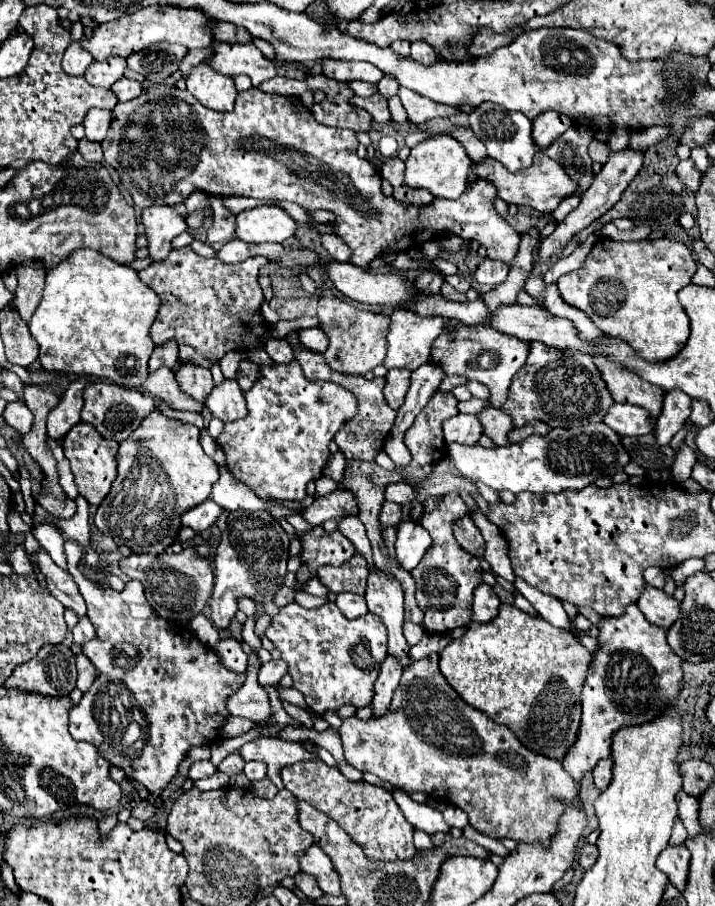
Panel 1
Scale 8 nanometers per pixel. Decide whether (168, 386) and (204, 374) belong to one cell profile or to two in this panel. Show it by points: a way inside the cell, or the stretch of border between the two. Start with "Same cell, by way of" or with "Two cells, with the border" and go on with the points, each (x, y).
Two cells, with the border (175, 370), (176, 381), (178, 381), (179, 388), (186, 395), (188, 395), (188, 397), (194, 399), (194, 401), (199, 401), (205, 404)

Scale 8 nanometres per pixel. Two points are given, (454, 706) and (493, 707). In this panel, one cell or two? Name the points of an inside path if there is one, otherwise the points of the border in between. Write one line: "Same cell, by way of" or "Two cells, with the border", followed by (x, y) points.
Two cells, with the border (446, 680), (462, 698), (462, 701), (465, 701), (470, 707), (474, 707), (474, 709), (479, 709), (490, 717), (492, 721), (509, 727), (510, 730)

